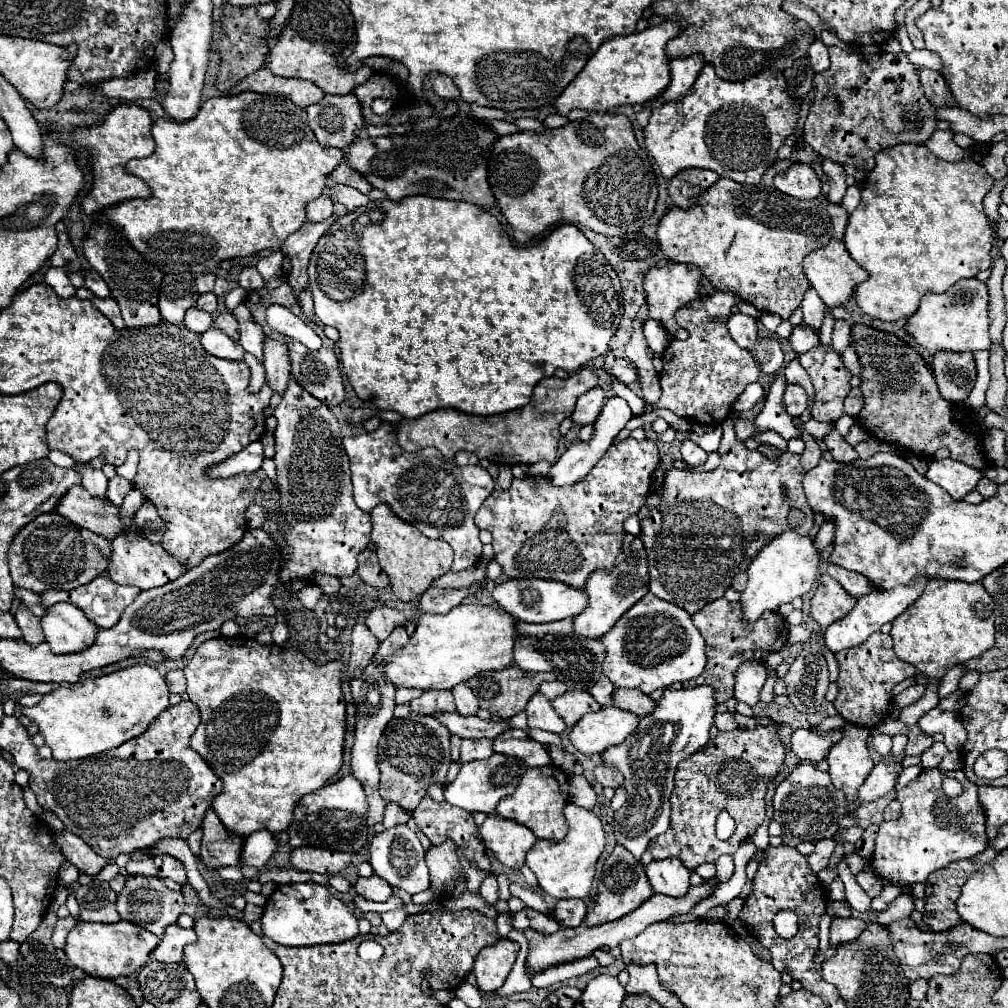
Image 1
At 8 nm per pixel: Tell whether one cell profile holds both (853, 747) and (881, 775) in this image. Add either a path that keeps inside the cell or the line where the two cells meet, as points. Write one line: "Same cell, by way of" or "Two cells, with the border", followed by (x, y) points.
Two cells, with the border (861, 805), (858, 804), (858, 790), (875, 765)

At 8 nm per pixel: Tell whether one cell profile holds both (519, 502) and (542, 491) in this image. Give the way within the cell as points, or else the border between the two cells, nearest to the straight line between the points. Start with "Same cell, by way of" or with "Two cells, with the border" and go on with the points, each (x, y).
Same cell, by way of (520, 504), (545, 506), (553, 500)

